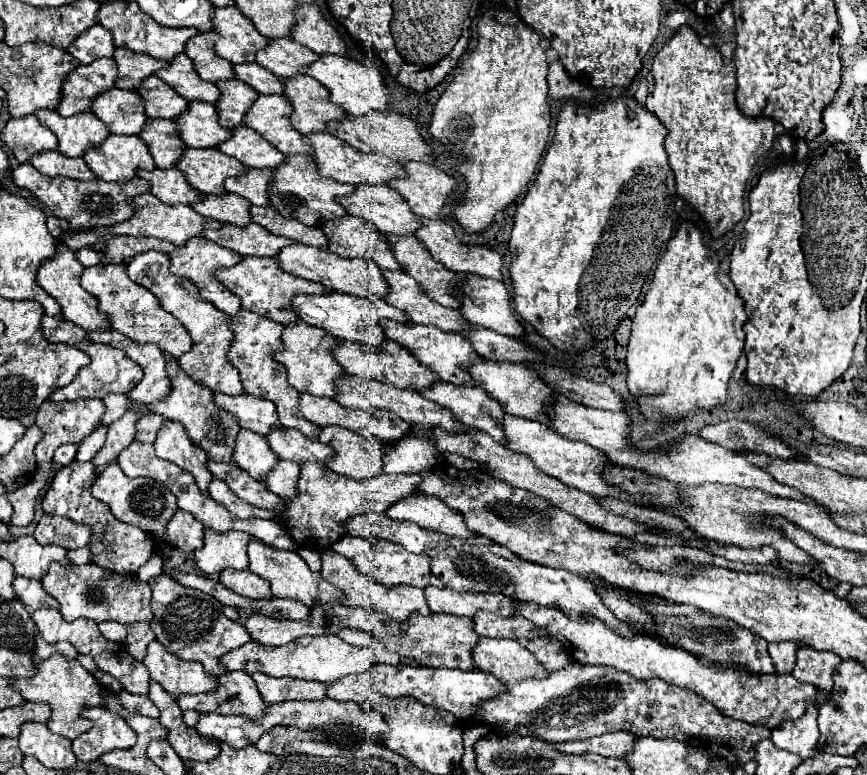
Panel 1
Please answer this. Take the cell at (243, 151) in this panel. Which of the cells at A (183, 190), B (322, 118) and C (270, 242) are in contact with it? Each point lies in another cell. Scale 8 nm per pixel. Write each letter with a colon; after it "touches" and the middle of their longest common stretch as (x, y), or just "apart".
A: apart
B: apart
C: apart

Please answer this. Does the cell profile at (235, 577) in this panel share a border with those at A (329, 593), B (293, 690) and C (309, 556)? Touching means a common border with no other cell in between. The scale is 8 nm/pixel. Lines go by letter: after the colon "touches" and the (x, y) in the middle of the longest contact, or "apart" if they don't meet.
A: touches (262, 578)
B: apart
C: apart

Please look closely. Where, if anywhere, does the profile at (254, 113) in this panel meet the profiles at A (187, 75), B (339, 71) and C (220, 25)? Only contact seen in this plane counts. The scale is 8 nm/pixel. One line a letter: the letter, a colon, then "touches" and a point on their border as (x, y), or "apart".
A: apart
B: apart
C: apart

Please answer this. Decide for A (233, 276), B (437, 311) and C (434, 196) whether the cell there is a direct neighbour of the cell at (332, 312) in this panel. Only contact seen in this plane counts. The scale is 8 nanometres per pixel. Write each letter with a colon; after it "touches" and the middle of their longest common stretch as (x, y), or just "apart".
A: touches (298, 294)
B: touches (397, 308)
C: apart

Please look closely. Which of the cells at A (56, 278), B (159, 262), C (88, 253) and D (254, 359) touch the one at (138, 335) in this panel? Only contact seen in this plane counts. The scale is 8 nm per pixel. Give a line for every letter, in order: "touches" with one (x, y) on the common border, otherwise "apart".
A: touches (94, 297)
B: touches (163, 308)
C: touches (96, 264)
D: apart

